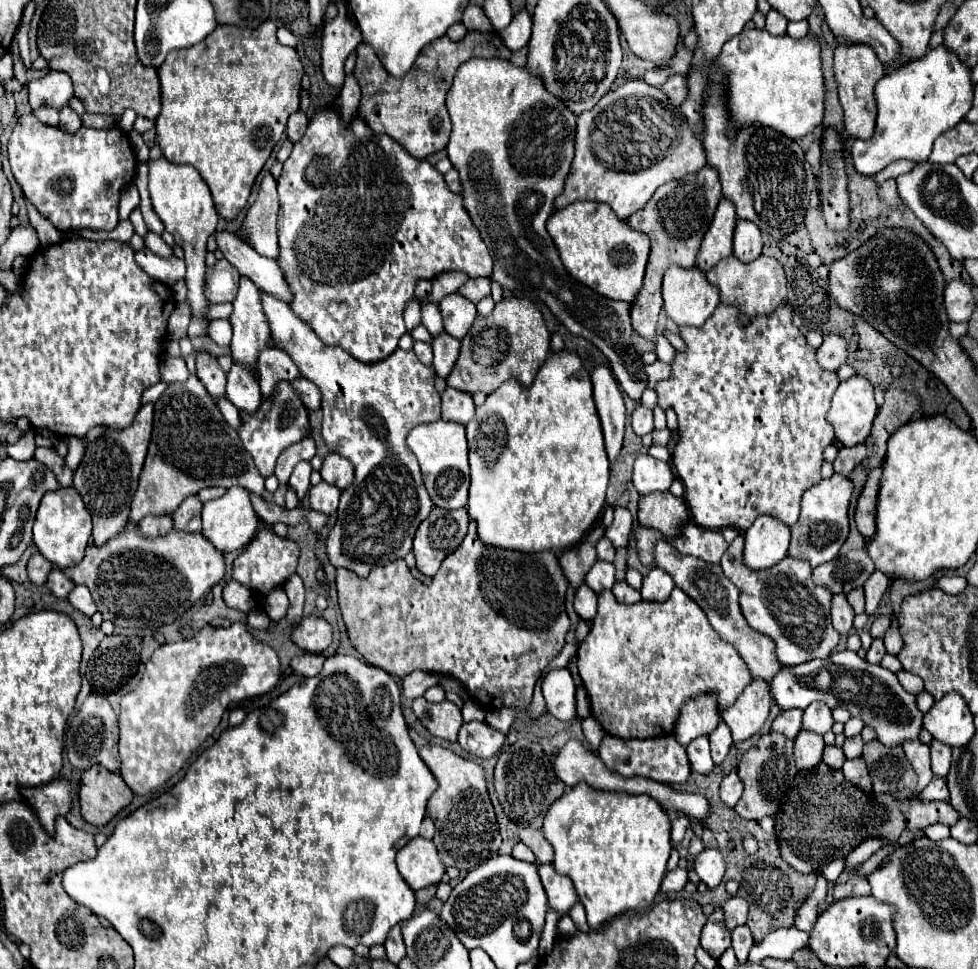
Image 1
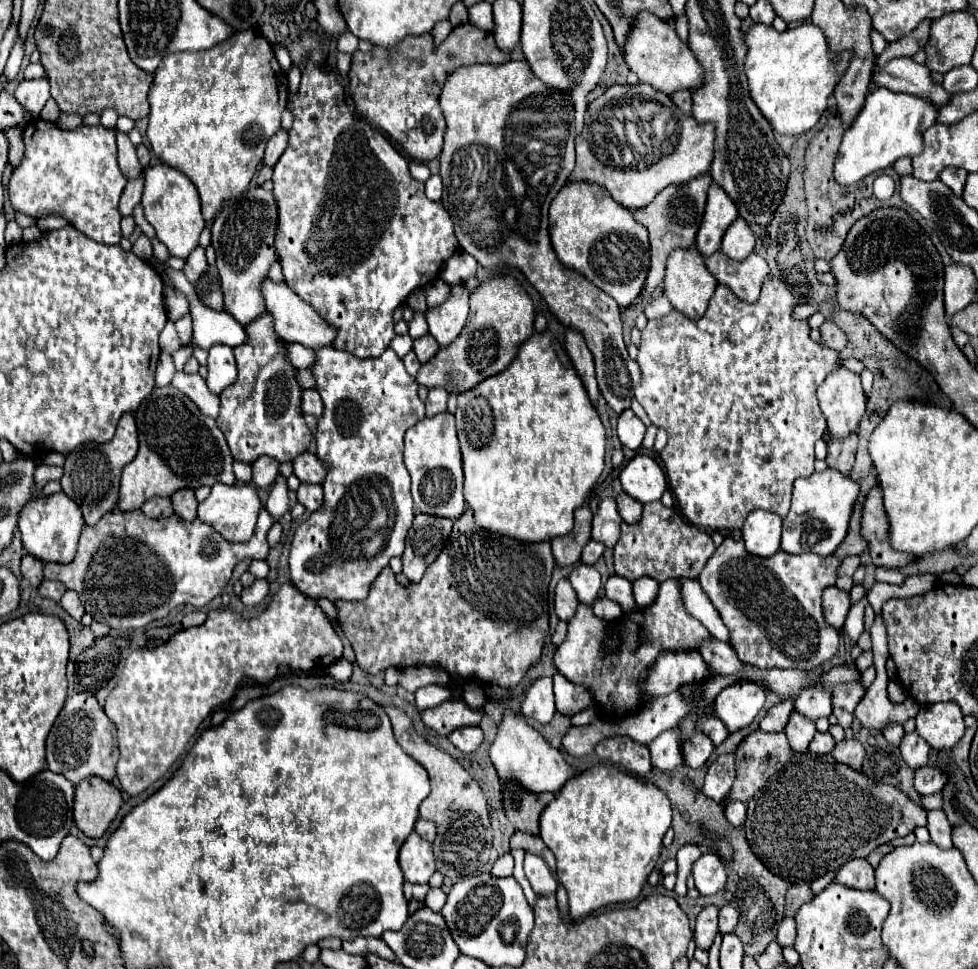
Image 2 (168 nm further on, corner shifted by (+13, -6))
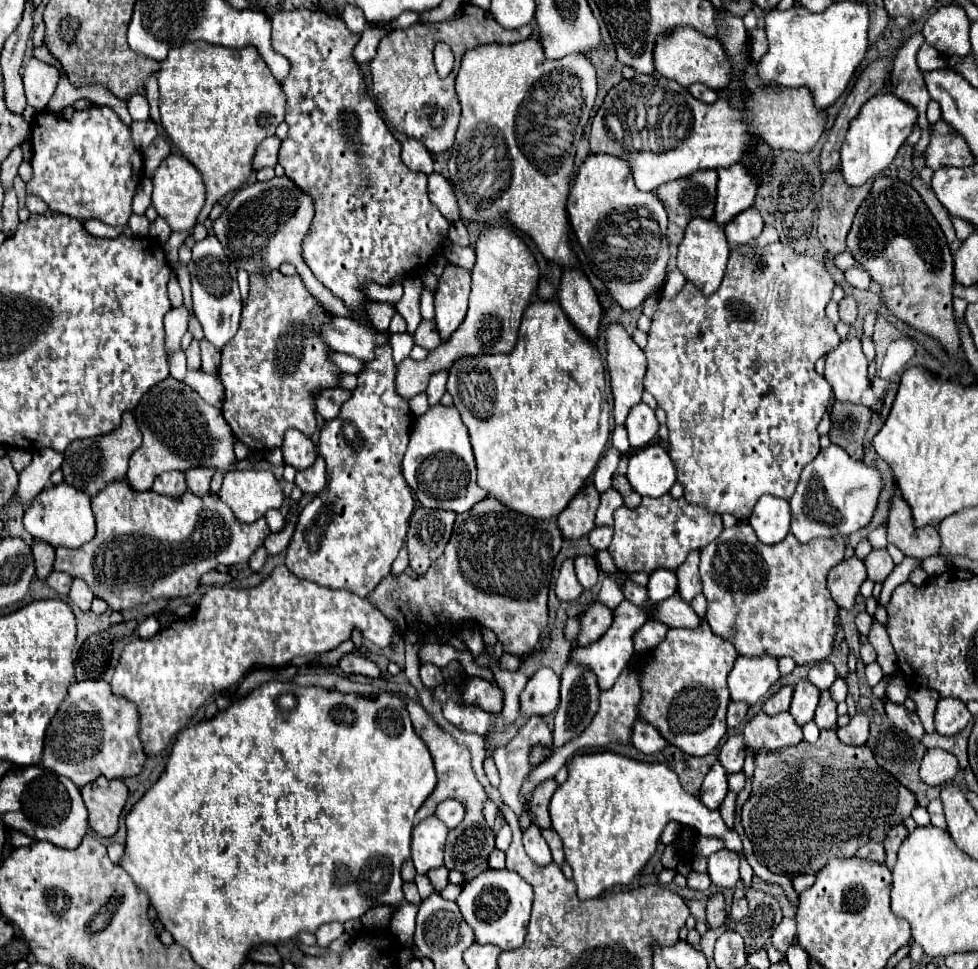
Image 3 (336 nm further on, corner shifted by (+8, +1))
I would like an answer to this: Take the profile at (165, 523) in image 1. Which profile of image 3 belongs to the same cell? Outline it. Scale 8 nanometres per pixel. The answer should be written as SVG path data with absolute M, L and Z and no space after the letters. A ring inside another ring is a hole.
M180 470L164 472L152 484L152 492L170 496L170 498L180 498L184 494L184 490L186 490L186 474Z

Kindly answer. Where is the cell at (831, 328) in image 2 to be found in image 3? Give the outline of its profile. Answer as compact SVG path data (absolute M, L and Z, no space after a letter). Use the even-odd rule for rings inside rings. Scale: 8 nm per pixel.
M844 296L840 300L840 320L852 324L856 320L856 314L858 314L858 302L854 296Z

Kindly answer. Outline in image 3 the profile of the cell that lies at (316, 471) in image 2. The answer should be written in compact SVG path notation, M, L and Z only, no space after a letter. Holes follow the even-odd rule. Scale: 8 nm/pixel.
M288 428L284 432L282 456L284 456L284 464L290 464L296 470L304 470L304 468L312 466L312 462L316 458L316 446L300 430Z

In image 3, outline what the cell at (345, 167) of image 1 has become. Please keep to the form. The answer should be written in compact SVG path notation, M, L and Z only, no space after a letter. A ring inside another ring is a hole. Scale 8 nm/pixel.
M274 8L270 22L272 48L276 48L290 62L290 72L280 82L288 98L286 124L290 130L280 144L278 164L282 164L286 176L292 178L292 182L296 182L296 186L302 190L308 190L316 202L312 228L304 238L304 260L316 278L354 310L354 320L368 324L362 318L362 304L366 302L360 290L362 284L378 282L388 286L394 276L406 274L408 270L414 274L420 268L426 268L440 248L440 236L448 234L450 222L428 200L428 176L410 170L402 162L400 142L386 128L374 106L370 106L372 102L366 94L362 68L352 56L360 34L350 32L342 18L332 18L322 10L308 8ZM348 112L356 116L352 118L352 124Z

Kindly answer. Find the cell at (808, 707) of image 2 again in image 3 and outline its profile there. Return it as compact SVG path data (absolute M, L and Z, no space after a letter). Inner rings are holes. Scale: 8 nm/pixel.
M820 660L816 662L812 668L810 668L810 674L808 674L810 682L816 684L818 690L824 690L824 688L830 688L834 678L836 678L836 672L834 672L834 664L828 662L828 660Z

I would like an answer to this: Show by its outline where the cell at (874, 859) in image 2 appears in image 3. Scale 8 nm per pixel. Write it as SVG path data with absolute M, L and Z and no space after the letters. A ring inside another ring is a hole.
M898 824L898 826L894 826L890 832L888 832L888 836L884 838L884 848L886 848L886 866L892 870L892 866L894 866L894 862L896 862L896 852L898 852L898 848L900 848L900 844L902 844L902 840L908 836L908 830L906 830L906 826L904 824Z

